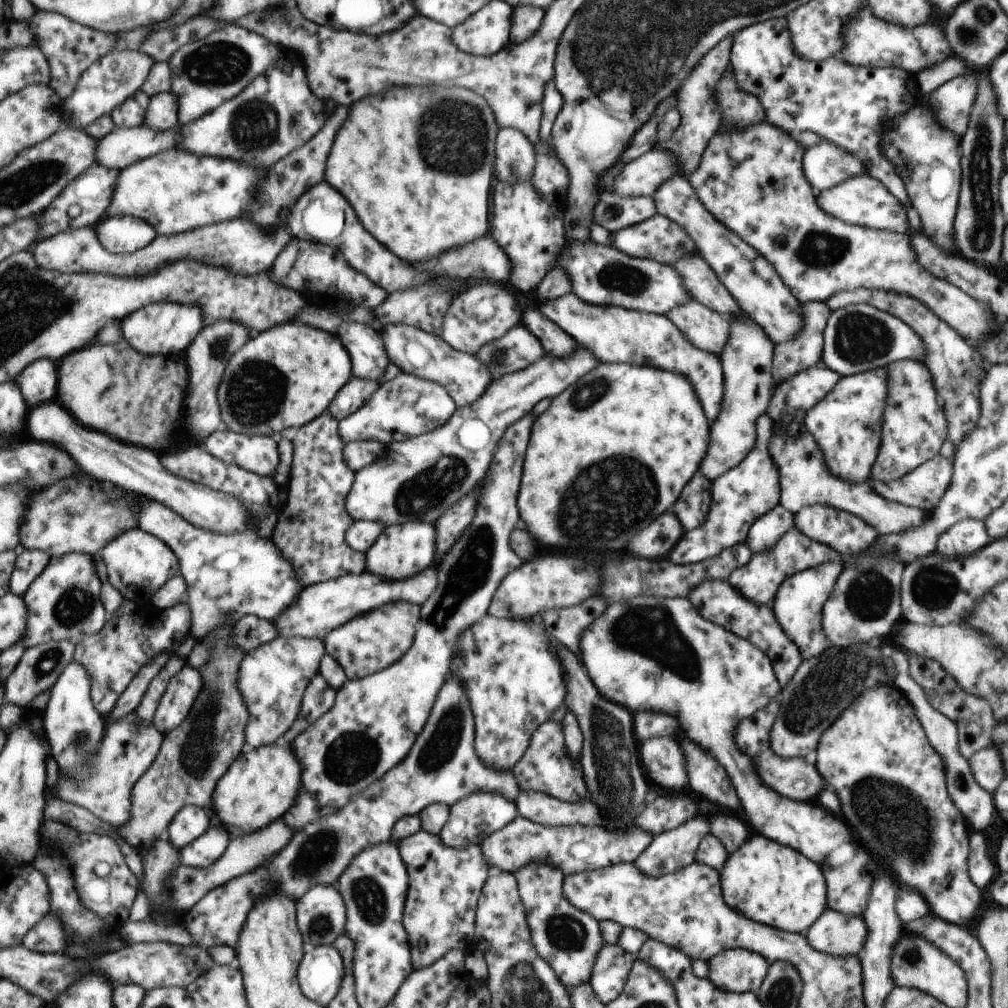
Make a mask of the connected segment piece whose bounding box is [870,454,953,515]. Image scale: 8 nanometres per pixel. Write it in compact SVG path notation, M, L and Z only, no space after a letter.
M938 454L899 480L891 481L890 483L882 482L882 480L874 480L870 481L870 486L874 488L874 492L878 496L882 496L885 500L915 507L919 512L927 515L934 511L934 508L938 507L942 496L944 496L951 484L952 478L952 460Z

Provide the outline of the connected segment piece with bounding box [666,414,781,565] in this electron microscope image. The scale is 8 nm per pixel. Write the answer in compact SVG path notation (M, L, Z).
M764 414L756 420L757 440L754 448L738 466L711 481L712 503L706 520L698 528L682 534L682 537L676 542L676 546L666 557L670 562L676 565L698 563L706 558L718 556L726 548L743 544L747 540L752 524L779 505L780 472L770 455L770 438L774 434L773 426L772 418L768 414Z

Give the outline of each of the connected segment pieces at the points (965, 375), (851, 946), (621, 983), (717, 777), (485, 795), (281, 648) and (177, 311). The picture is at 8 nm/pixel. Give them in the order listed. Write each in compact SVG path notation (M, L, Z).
M856 288L856 290L842 290L842 292L836 292L834 296L830 296L828 300L826 300L826 307L832 310L840 310L840 308L845 308L850 304L870 304L870 306L874 306L874 308L878 308L878 310L882 310L883 312L888 312L888 314L892 314L892 316L896 316L900 318L902 322L906 322L906 324L910 324L910 328L914 328L916 332L918 332L918 336L924 340L924 344L926 344L926 352L928 352L928 356L926 356L925 363L930 370L932 376L934 376L934 386L936 386L936 392L938 392L938 396L942 396L942 400L944 400L944 414L946 414L946 420L948 420L948 442L950 444L954 444L954 448L958 450L958 446L960 446L960 442L964 440L964 436L966 436L966 432L970 432L970 428L974 428L974 424L976 424L976 420L978 420L978 414L980 414L980 402L978 402L978 394L980 394L980 380L978 380L978 368L982 368L982 366L990 366L978 352L974 352L962 338L960 338L960 334L946 324L946 322L942 322L934 312L930 312L922 302L918 302L918 300L914 300L914 298L910 298L910 296L904 296L904 294L896 294L896 292L886 292L886 290L870 290L870 288Z
M827 909L808 928L808 944L830 956L856 956L868 938L866 922L860 916L848 917Z
M604 943L596 954L589 984L602 1004L620 996L634 966L636 955L625 952L617 944Z
M679 740L679 744L682 752L686 752L686 772L692 790L696 790L702 799L738 812L740 800L736 790L716 758L704 752L698 744L692 744L692 740Z
M474 792L450 808L448 821L439 833L440 840L444 846L450 846L450 848L466 848L472 844L482 845L486 836L501 830L516 816L518 816L518 808L514 802L506 800L506 796L494 794L494 792Z
M278 636L275 640L244 655L238 668L238 690L250 714L245 740L254 749L275 744L294 724L302 696L310 680L319 673L325 645L316 638Z
M153 303L135 311L119 322L122 337L142 354L148 356L184 353L205 327L202 304Z

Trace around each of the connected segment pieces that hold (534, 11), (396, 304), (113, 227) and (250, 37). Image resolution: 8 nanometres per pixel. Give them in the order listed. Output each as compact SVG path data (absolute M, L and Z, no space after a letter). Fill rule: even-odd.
M531 5L514 7L512 26L510 26L511 43L522 44L530 40L540 30L544 16L546 16L546 9Z
M422 284L422 286L416 286L416 288L408 288L408 290L402 290L402 292L396 291L388 294L386 300L374 309L374 314L376 314L378 322L383 327L390 324L406 324L440 337L444 314L450 308L456 293L444 288L444 286Z
M134 216L102 219L96 226L101 245L116 255L132 255L156 241L157 232L148 222Z
M235 23L178 48L167 61L172 70L171 92L180 102L178 123L190 124L216 111L222 104L240 95L248 84L262 76L270 66L276 66L278 58L278 45Z

